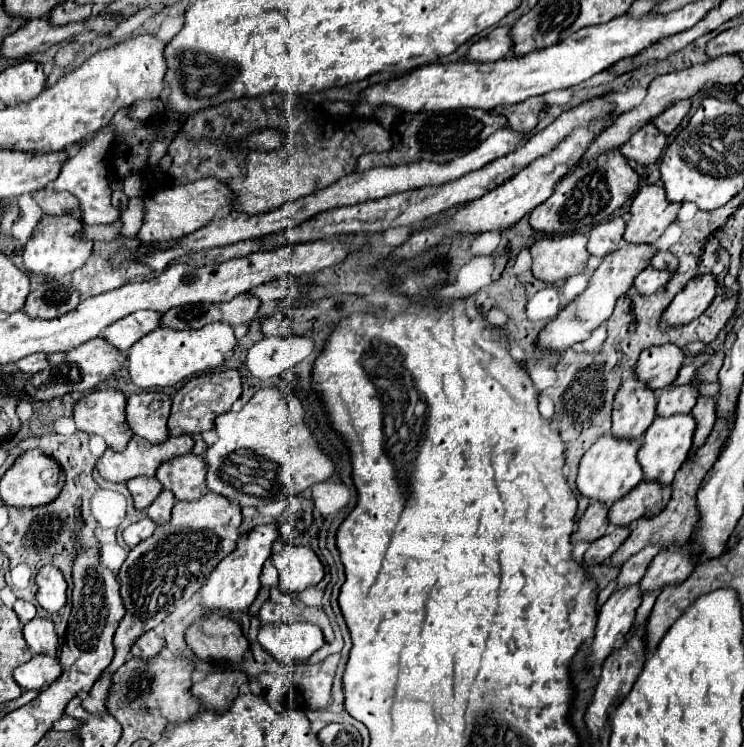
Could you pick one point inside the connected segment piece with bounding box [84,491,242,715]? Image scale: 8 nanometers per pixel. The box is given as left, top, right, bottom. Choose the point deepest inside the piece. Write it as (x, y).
(161, 573)

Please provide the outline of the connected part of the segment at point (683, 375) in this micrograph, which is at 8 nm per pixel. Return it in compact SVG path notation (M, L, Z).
M682 365L680 371L678 371L678 377L676 377L676 381L674 381L672 385L680 387L680 385L692 383L694 377L696 377L696 373L698 373L698 369L700 369L700 367L696 367L696 365Z

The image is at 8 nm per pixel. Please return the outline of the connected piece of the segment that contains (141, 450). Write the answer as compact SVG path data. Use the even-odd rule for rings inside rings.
M134 435L128 443L128 447L120 453L114 453L114 451L106 451L100 459L98 459L98 473L102 475L102 479L106 481L112 481L112 483L126 483L138 475L146 475L146 477L154 477L160 463L172 459L172 457L178 457L178 455L188 455L192 453L192 447L194 447L194 439L190 435L180 435L180 437L168 437L164 443L158 443L158 445L152 445L148 443L146 439L140 439L138 435Z

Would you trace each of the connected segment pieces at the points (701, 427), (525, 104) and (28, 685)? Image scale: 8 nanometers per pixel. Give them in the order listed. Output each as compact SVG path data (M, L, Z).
M698 397L698 403L692 409L692 417L696 419L696 431L694 431L694 443L692 443L692 451L690 455L696 453L696 447L702 447L708 439L708 435L712 433L714 427L714 401L712 397Z
M530 97L516 105L505 106L502 114L507 118L507 124L518 131L532 131L538 123L538 115L544 107L540 97Z
M34 655L28 663L14 669L14 679L22 689L36 689L52 685L62 673L62 667L56 657Z

